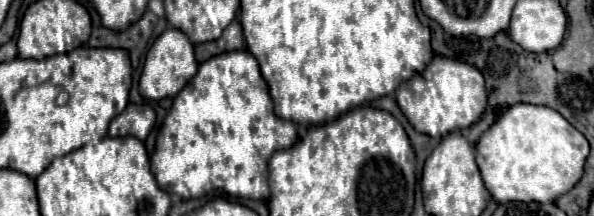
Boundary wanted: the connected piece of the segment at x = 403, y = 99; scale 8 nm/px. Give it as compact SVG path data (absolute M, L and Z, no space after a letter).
M436 55L418 77L418 83L404 81L396 89L396 101L416 131L430 137L444 137L452 131L466 129L480 119L486 109L484 77L472 65Z

